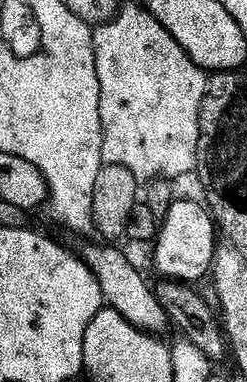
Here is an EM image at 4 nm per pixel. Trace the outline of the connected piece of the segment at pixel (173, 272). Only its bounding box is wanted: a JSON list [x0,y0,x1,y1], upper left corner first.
[153,200,217,283]

